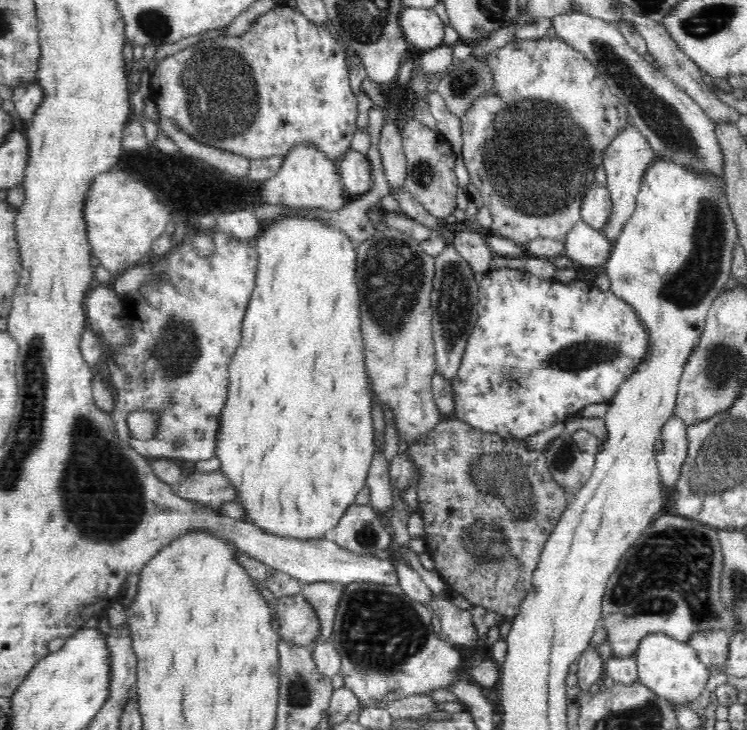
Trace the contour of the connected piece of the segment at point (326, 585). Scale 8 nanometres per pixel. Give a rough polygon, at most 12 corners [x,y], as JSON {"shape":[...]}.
{"shape":[[334,581],[301,585],[322,625],[316,643],[331,642],[344,586]]}

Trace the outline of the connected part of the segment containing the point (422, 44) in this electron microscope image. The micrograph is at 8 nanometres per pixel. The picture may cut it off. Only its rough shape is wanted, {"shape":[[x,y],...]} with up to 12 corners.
{"shape":[[404,7],[400,26],[421,53],[444,44],[434,10]]}

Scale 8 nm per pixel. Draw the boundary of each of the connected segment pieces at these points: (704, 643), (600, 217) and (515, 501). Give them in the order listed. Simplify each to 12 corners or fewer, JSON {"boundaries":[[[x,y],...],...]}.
{"boundaries":[[[731,633],[693,634],[690,647],[706,666],[728,663]],[[590,186],[581,220],[603,231],[613,214],[611,193]],[[445,418],[406,451],[447,591],[518,615],[566,490]]]}

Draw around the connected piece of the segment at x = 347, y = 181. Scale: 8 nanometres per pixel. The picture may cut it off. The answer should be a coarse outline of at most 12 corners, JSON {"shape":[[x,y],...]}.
{"shape":[[348,150],[337,162],[343,190],[367,194],[367,155]]}

